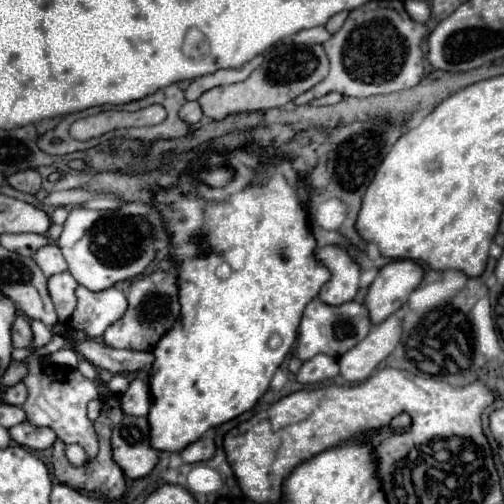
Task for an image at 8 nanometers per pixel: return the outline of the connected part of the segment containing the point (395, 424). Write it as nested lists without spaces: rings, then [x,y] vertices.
[[[399,413],[395,419],[391,419],[389,427],[395,433],[403,433],[403,431],[407,431],[407,427],[411,427],[411,417],[407,413]]]

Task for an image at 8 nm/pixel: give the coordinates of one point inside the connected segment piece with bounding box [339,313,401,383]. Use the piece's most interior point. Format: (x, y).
(358, 364)

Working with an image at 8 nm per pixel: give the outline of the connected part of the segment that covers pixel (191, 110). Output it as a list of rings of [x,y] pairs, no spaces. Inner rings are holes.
[[[187,101],[187,103],[181,107],[179,117],[181,117],[185,123],[195,125],[195,123],[199,123],[199,121],[203,119],[203,111],[201,111],[201,107],[199,107],[197,101]]]

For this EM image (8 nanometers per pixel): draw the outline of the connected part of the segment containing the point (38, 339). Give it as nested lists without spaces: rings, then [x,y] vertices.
[[[31,321],[31,329],[33,329],[33,347],[41,347],[45,345],[49,339],[51,339],[51,329],[45,325],[45,323],[39,323],[39,321]]]

